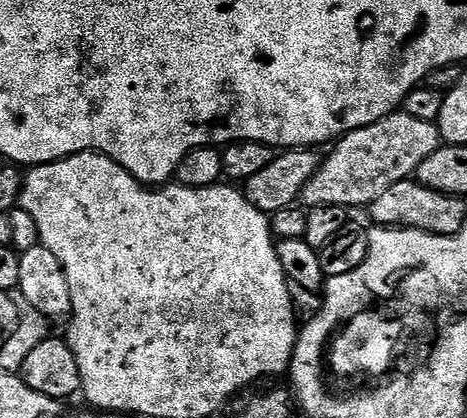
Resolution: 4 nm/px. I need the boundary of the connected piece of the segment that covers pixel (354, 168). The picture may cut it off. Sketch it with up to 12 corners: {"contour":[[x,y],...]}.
{"contour":[[394,113],[336,140],[304,206],[368,208],[442,145]]}

